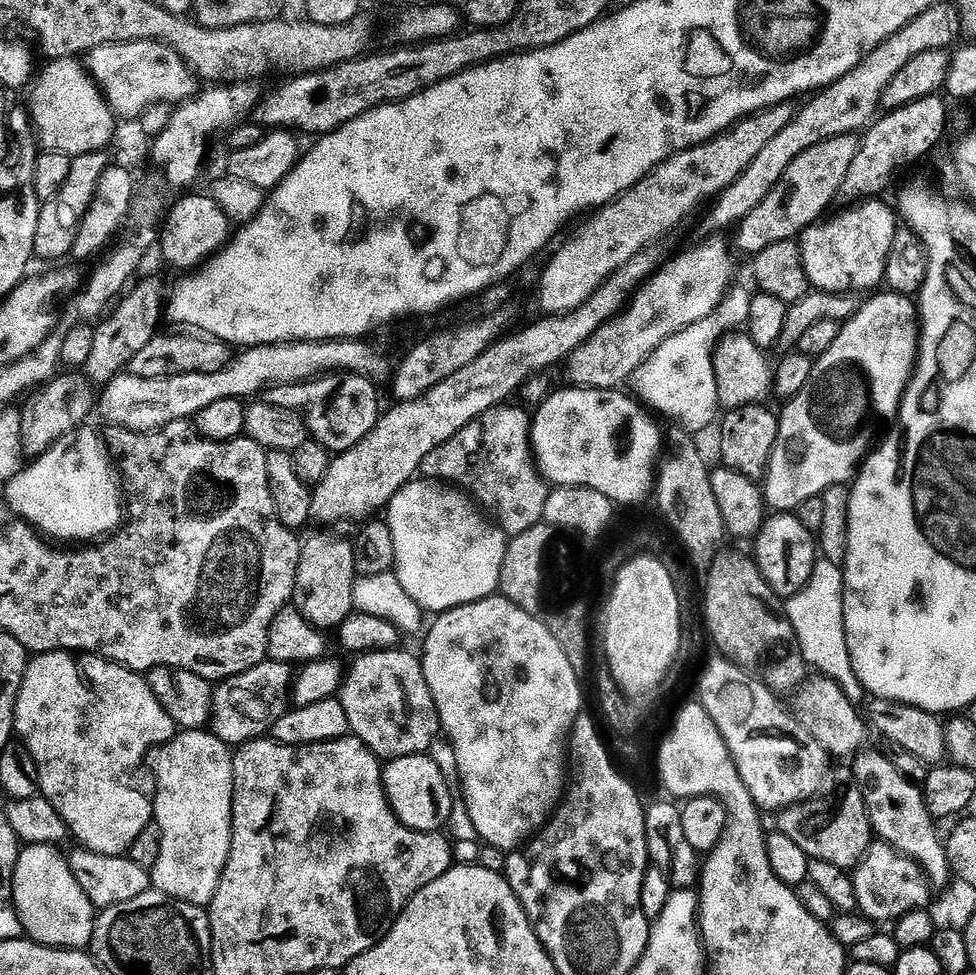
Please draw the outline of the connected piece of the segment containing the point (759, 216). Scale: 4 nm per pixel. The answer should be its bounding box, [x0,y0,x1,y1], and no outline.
[737,134,861,254]

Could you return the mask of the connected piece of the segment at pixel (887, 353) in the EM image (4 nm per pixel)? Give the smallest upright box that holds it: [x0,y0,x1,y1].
[762,290,920,513]

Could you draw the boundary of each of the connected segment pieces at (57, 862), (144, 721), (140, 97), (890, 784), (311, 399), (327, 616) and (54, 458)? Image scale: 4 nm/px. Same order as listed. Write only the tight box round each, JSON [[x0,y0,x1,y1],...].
[[12,844,97,950],[14,652,178,856],[90,40,198,121],[852,750,950,886],[262,374,382,454],[293,538,356,632],[3,428,122,542]]

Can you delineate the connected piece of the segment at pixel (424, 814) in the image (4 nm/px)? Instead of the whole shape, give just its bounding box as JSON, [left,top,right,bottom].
[383,755,451,832]

